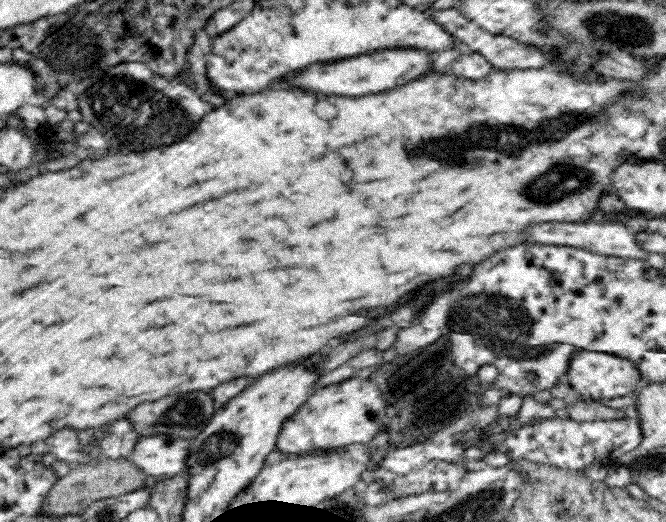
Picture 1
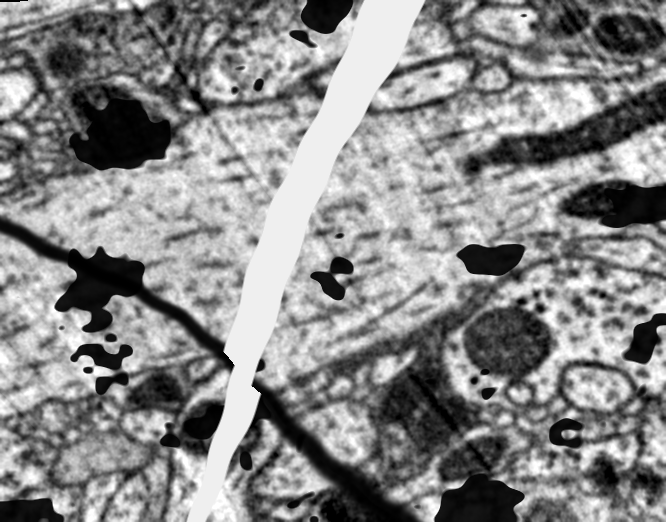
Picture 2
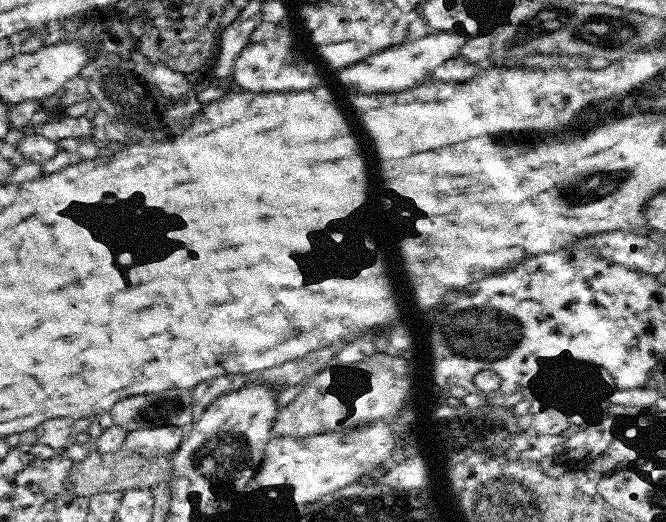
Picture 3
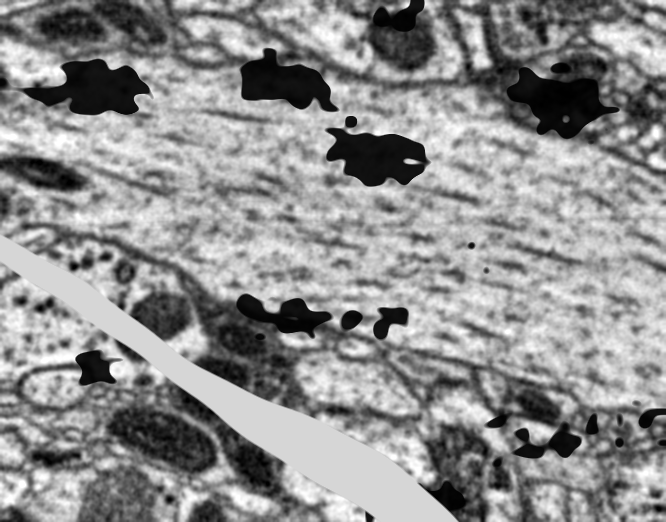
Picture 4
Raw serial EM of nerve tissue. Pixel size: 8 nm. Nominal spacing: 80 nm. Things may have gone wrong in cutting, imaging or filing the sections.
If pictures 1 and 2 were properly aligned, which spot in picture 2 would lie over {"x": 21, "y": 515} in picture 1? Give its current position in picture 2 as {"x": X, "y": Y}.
{"x": 16, "y": 493}

